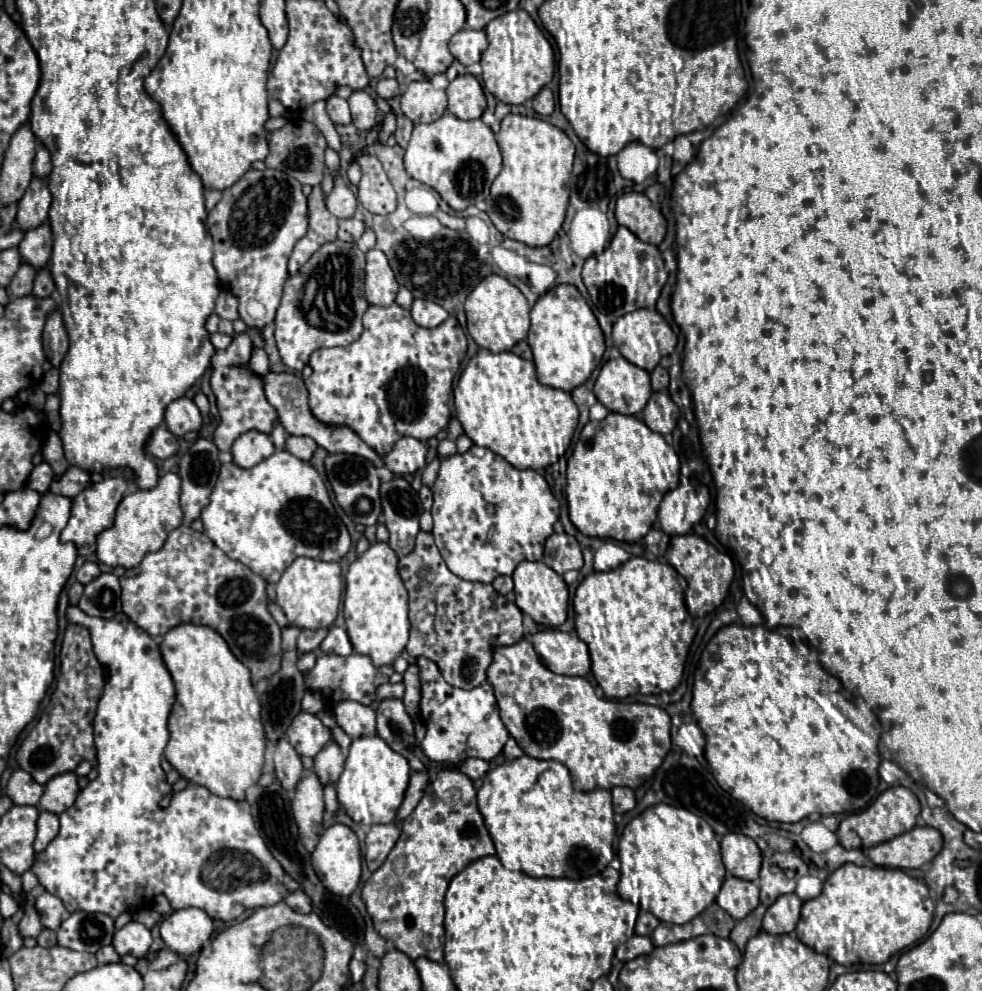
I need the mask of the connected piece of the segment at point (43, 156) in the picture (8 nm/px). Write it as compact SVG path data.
M38 144L38 150L36 150L36 158L34 158L34 176L38 178L46 178L52 170L52 164L50 164L50 152L44 144Z

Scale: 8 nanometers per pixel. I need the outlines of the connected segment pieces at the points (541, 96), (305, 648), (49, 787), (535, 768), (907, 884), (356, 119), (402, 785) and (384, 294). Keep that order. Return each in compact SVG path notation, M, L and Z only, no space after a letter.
M542 88L534 98L532 98L532 106L538 114L542 116L550 116L554 112L554 96L550 92L550 88Z
M318 628L318 630L302 630L298 637L298 652L310 652L320 648L322 640L326 638L328 628Z
M74 772L60 774L44 786L40 808L50 810L54 814L62 814L66 808L70 808L74 804L78 790L80 790L78 776Z
M524 754L508 764L488 770L484 784L478 790L478 808L494 840L496 856L508 870L518 870L536 878L588 878L600 874L614 858L612 840L616 826L612 818L612 794L600 788L592 792L576 792L568 768L556 760L538 760Z
M846 863L828 876L818 898L802 904L796 936L842 966L884 964L928 932L932 914L934 902L924 882L900 869Z
M364 90L352 92L348 98L350 110L352 110L352 122L358 130L372 130L376 124L376 102L372 96Z
M380 736L354 738L348 750L344 772L335 785L340 806L360 826L390 824L396 820L398 808L404 800L404 792L410 780L408 760L394 752Z
M370 250L366 254L366 268L364 268L364 296L370 304L376 306L390 306L398 292L398 282L394 272L380 250Z

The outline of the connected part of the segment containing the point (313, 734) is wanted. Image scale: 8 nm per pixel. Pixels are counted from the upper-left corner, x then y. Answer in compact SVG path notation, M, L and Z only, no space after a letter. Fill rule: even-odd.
M300 712L292 720L286 738L300 756L316 756L332 740L332 734L316 714Z

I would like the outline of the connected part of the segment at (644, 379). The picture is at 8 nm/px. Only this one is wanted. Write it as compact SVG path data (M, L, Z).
M626 358L608 360L596 378L594 396L610 410L618 414L638 416L652 394L650 374Z

